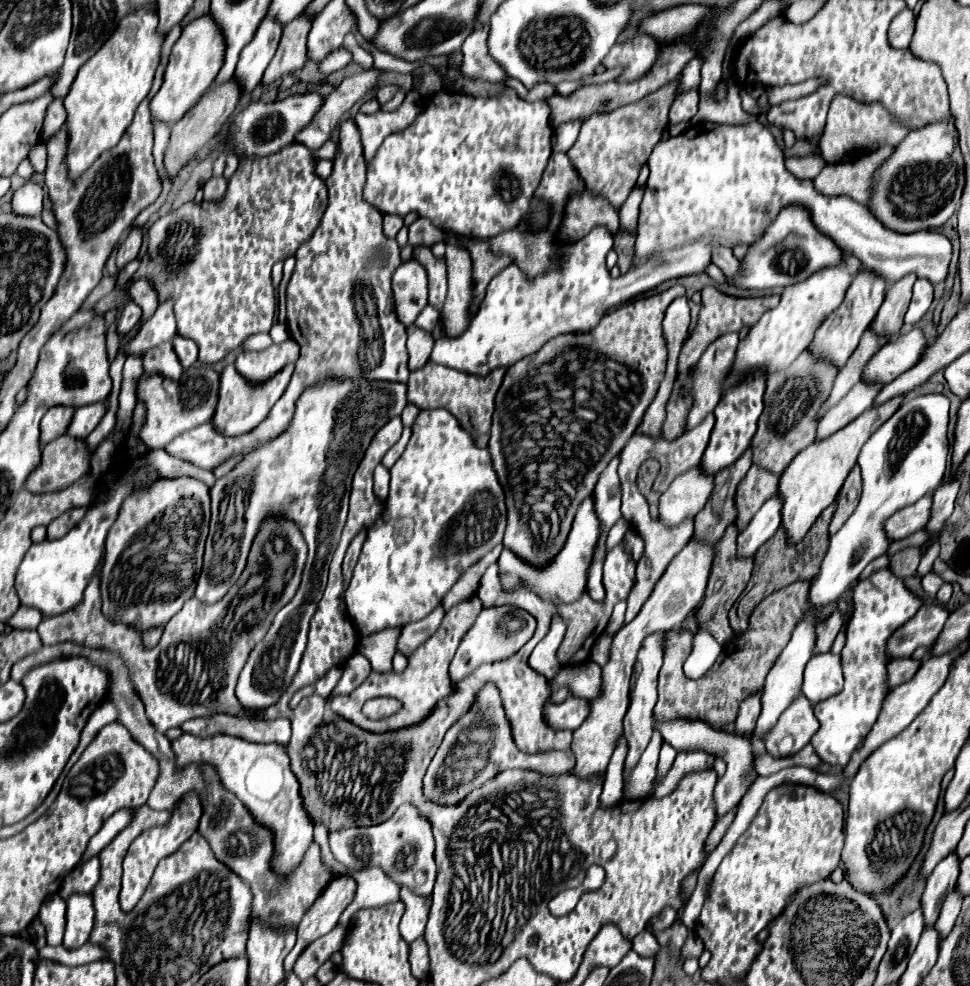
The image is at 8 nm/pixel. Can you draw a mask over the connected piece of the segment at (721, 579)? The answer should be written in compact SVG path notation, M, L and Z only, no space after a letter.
M730 524L724 532L724 536L718 540L716 544L716 558L712 562L712 572L708 578L708 586L706 586L706 596L696 612L696 620L700 624L702 630L708 630L716 642L720 646L728 644L734 636L730 624L728 624L728 612L732 608L732 604L740 598L742 590L746 588L748 580L750 580L750 572L752 572L752 560L740 560L740 556L736 556L736 524Z

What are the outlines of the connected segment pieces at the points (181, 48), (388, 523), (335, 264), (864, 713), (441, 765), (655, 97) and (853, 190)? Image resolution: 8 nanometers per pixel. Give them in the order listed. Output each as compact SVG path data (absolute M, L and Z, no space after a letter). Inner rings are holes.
M212 14L200 16L192 20L188 26L184 26L182 36L172 48L166 72L164 72L164 82L158 94L150 102L150 112L154 120L162 120L166 124L178 122L200 98L202 94L210 88L214 76L220 72L224 64L224 52L226 52L226 42L222 36L222 30L218 22L212 18Z
M444 408L422 410L418 414L412 426L412 438L390 474L390 492L384 500L384 510L368 528L358 564L344 594L348 614L360 636L428 616L456 584L460 574L502 542L506 526L504 490L492 468L488 450L478 448L472 436Z
M352 118L340 122L338 152L332 162L332 174L326 178L328 206L312 238L296 250L296 266L286 290L288 332L300 346L300 358L286 392L274 404L268 418L252 432L228 438L218 434L208 422L176 436L172 444L164 446L170 456L180 456L180 460L214 470L226 458L274 440L288 428L298 396L328 376L364 376L388 382L408 380L406 328L394 312L390 288L392 274L402 264L400 248L396 240L382 234L382 214L362 198L366 162L360 132Z
M890 568L878 570L866 580L861 580L854 590L854 614L846 624L846 646L842 650L844 690L814 706L814 716L820 722L820 730L812 736L810 744L822 762L844 768L852 752L860 746L864 736L872 730L874 720L880 714L882 702L888 694L888 682L878 688L878 674L886 678L886 666L890 662L886 642L902 628L922 606L922 598L908 590L902 578L894 576Z
M486 684L468 712L460 716L454 726L446 732L444 742L440 744L426 776L424 776L424 794L438 804L458 804L470 790L482 786L486 780L508 768L536 768L542 774L563 774L571 772L576 760L571 752L545 751L526 754L518 750L512 740L510 724L502 708L498 690L492 684Z
M680 76L636 104L618 108L606 116L594 114L584 122L576 144L568 150L568 158L590 192L610 200L616 208L624 204L628 192L636 186L640 168L648 164L652 148L662 140L662 132L668 126L668 110L678 94L678 86Z
M836 96L830 104L824 136L820 140L822 156L816 156L816 154L786 156L786 166L788 170L794 172L796 178L814 180L814 188L822 196L850 196L852 200L868 208L870 188L874 184L876 170L880 168L880 164L884 164L884 160L888 160L888 156L892 156L892 150L896 150L896 144L900 144L900 140L904 140L904 134L912 130L914 128L894 120L894 116L882 104L862 104L862 102L854 102L848 96ZM850 150L860 152L860 158L856 156L856 160L842 164L840 158L846 152L850 154ZM824 158L828 160L828 164Z

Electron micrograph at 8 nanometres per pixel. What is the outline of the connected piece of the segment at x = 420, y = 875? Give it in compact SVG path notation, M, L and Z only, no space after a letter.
M402 804L394 812L394 816L388 818L384 824L328 832L328 842L330 842L330 850L334 852L334 858L344 866L362 868L364 864L376 864L396 884L404 884L412 888L412 892L416 892L418 896L432 894L432 886L436 880L432 824L412 804Z

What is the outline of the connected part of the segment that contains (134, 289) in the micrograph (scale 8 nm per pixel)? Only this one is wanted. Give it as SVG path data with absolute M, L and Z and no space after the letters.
M140 278L136 282L132 282L130 294L132 294L134 302L142 309L142 316L138 324L143 325L154 314L154 310L158 306L156 288L152 288L152 282L148 278Z

